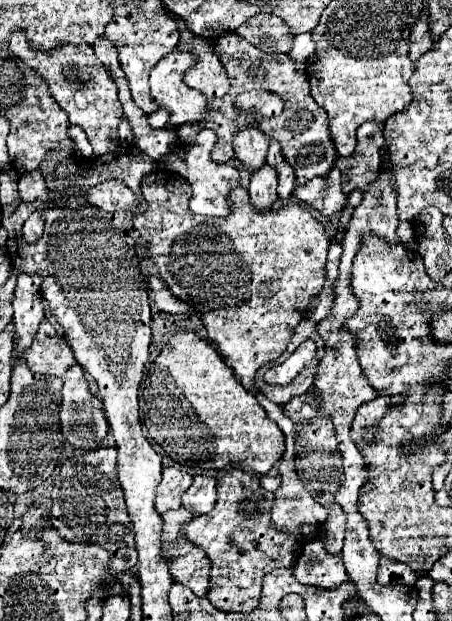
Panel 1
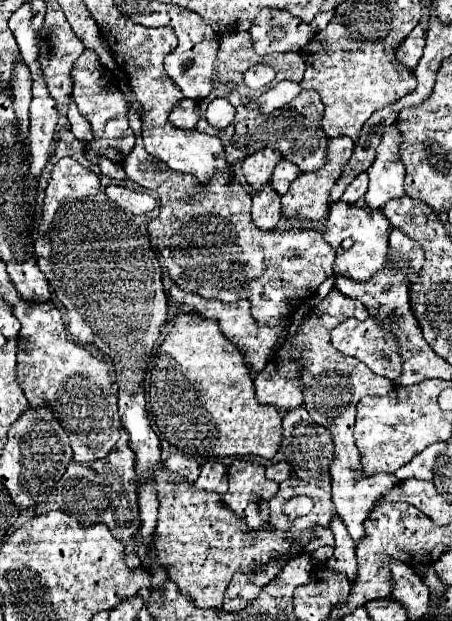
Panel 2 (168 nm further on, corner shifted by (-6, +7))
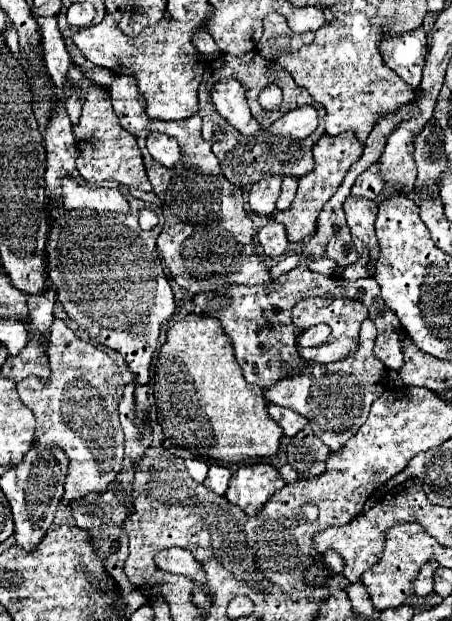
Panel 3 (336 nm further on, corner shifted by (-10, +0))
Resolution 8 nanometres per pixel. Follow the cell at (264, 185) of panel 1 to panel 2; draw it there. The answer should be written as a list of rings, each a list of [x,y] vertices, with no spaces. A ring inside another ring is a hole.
[[[265,185],[259,193],[253,195],[251,205],[253,223],[263,231],[273,231],[281,219],[281,201],[279,195],[271,189],[271,185]]]

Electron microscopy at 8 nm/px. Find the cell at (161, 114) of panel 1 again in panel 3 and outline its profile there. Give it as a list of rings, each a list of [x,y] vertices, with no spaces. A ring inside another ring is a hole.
[[[117,76],[117,80],[109,86],[109,94],[121,126],[137,136],[149,182],[153,192],[161,198],[161,214],[165,222],[157,236],[157,248],[175,284],[191,294],[199,294],[219,292],[225,284],[269,282],[271,272],[265,258],[257,254],[257,246],[253,242],[255,228],[245,212],[243,192],[221,174],[219,160],[211,152],[211,142],[201,138],[201,116],[195,114],[177,122],[157,122],[147,118],[143,96],[139,96],[135,78],[131,76]],[[153,130],[165,132],[179,142],[183,152],[183,164],[179,164],[179,168],[163,168],[149,156],[145,138]]]

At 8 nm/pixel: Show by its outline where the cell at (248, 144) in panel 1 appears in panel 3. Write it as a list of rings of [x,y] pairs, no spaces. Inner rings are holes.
[[[277,174],[263,176],[259,182],[255,182],[249,192],[251,210],[257,212],[259,216],[269,216],[275,210],[275,202],[279,198],[279,188],[281,188],[281,176],[277,176]]]

